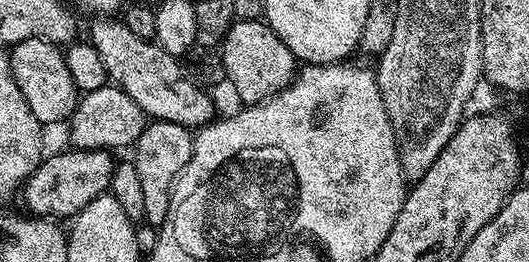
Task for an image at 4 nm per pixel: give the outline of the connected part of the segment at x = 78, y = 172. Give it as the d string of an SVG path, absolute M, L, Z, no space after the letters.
M68 149L58 155L46 154L31 173L31 177L25 179L23 196L25 195L24 210L33 217L58 217L66 215L72 217L79 214L95 197L106 194L111 185L111 177L115 166L115 159L108 150L84 151Z

